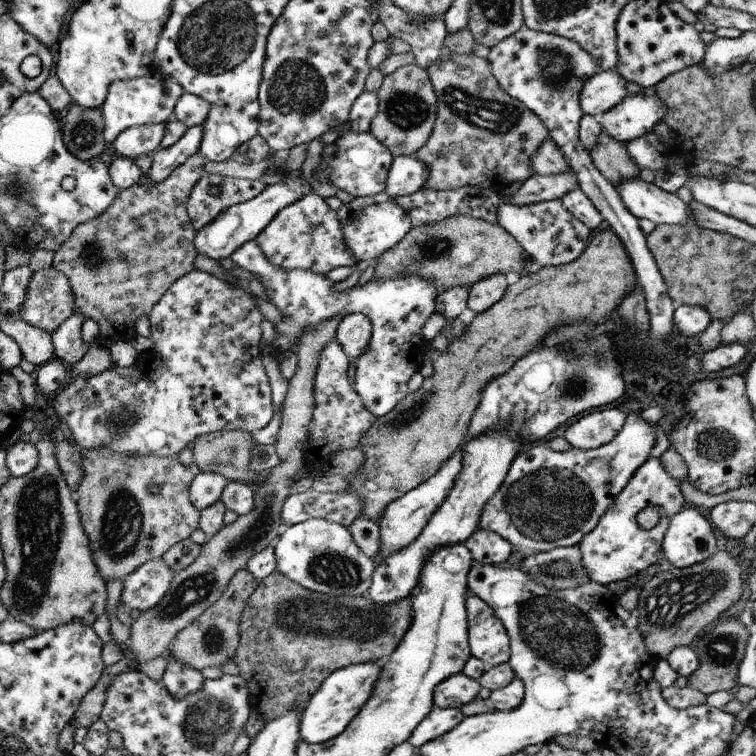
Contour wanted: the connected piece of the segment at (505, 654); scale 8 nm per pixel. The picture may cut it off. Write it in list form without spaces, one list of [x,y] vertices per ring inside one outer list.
[[[468,594],[465,608],[471,657],[482,660],[486,667],[509,663],[509,637],[495,613],[473,594]]]

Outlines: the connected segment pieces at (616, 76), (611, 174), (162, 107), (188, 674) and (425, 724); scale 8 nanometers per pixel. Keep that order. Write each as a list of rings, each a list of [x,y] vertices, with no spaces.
[[[616,68],[592,76],[581,91],[580,107],[584,115],[602,116],[627,98],[627,80]]]
[[[601,133],[599,144],[590,152],[594,167],[614,187],[623,181],[640,178],[641,170],[632,162],[625,150],[625,144],[614,141],[608,134]]]
[[[153,71],[144,77],[116,81],[109,87],[109,94],[101,107],[103,136],[106,142],[114,143],[124,131],[151,123],[162,123],[173,118],[173,111],[180,96],[185,93],[172,78]]]
[[[168,655],[162,682],[172,699],[184,699],[186,696],[195,694],[205,684],[205,679],[200,671],[183,666]]]
[[[434,706],[428,716],[413,730],[407,742],[415,750],[419,750],[424,744],[452,730],[464,718],[459,709]]]

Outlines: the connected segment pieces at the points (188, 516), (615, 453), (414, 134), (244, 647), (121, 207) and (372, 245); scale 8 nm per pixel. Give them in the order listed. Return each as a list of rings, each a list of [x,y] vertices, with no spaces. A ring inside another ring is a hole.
[[[107,447],[82,450],[82,454],[84,477],[77,489],[77,498],[94,560],[106,582],[113,578],[126,579],[140,566],[160,559],[174,544],[189,539],[199,528],[200,510],[189,500],[189,489],[197,476],[194,465],[184,466],[178,456],[114,454]],[[150,486],[158,486],[158,492],[150,492]]]
[[[639,413],[627,416],[620,433],[610,443],[598,449],[583,450],[575,447],[566,452],[554,452],[547,444],[534,444],[525,448],[512,462],[510,471],[500,489],[484,506],[479,529],[493,531],[510,542],[520,553],[536,555],[557,547],[578,545],[603,518],[616,496],[628,485],[636,470],[650,458],[657,442],[655,427]]]
[[[412,63],[385,76],[382,87],[376,92],[380,100],[379,112],[372,120],[371,133],[396,158],[414,156],[428,142],[437,118],[437,97],[426,69]]]
[[[278,570],[258,582],[242,614],[239,627],[241,644],[233,661],[247,683],[252,707],[256,708],[265,724],[294,707],[304,710],[322,682],[336,670],[390,658],[410,629],[413,620],[410,598],[392,605],[370,602],[367,594],[360,597],[332,597],[307,590]]]
[[[195,153],[165,180],[154,183],[146,179],[120,191],[112,205],[100,217],[76,228],[68,241],[55,251],[53,267],[70,280],[75,298],[74,314],[81,315],[85,321],[96,322],[99,334],[134,334],[132,328],[136,320],[152,314],[156,304],[164,298],[173,284],[195,268],[193,265],[198,253],[194,240],[197,231],[188,217],[187,201],[194,186],[202,178],[204,164],[206,160],[202,155]]]
[[[384,191],[370,197],[355,197],[349,204],[337,210],[338,219],[342,224],[348,249],[359,261],[378,258],[400,242],[412,226],[411,217],[394,198]]]

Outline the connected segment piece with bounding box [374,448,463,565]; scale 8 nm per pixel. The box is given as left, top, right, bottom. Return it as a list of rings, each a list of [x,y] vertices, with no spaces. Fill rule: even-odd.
[[[458,448],[455,454],[434,474],[429,480],[416,486],[416,489],[404,494],[399,500],[392,502],[384,512],[383,518],[378,522],[381,537],[381,554],[374,559],[376,565],[380,564],[390,554],[405,548],[412,543],[429,522],[432,514],[444,503],[454,487],[456,478],[463,468],[462,448]]]

